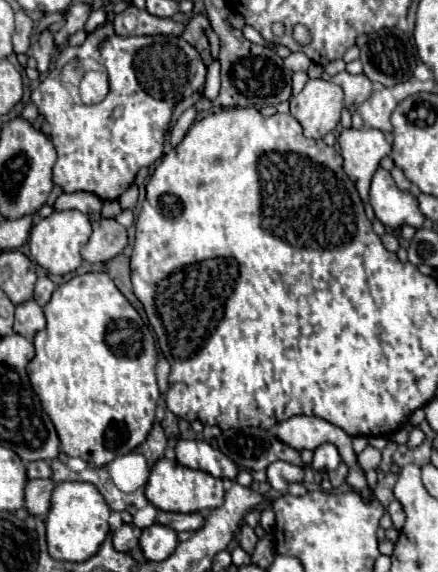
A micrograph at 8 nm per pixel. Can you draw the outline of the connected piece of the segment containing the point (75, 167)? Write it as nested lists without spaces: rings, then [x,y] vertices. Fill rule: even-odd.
[[[104,23],[88,33],[80,47],[68,45],[62,49],[54,69],[30,95],[30,101],[44,117],[44,125],[40,129],[50,137],[58,151],[54,183],[60,185],[64,193],[88,191],[98,195],[102,201],[116,201],[132,185],[140,167],[148,167],[162,157],[164,137],[170,127],[174,105],[184,99],[186,89],[192,89],[190,93],[194,93],[194,89],[202,89],[204,77],[206,67],[198,51],[182,37],[174,35],[118,37],[114,35],[112,23]],[[76,57],[92,57],[106,67],[110,93],[104,101],[96,105],[76,105],[62,87],[60,69]],[[178,75],[180,91],[174,91]]]

